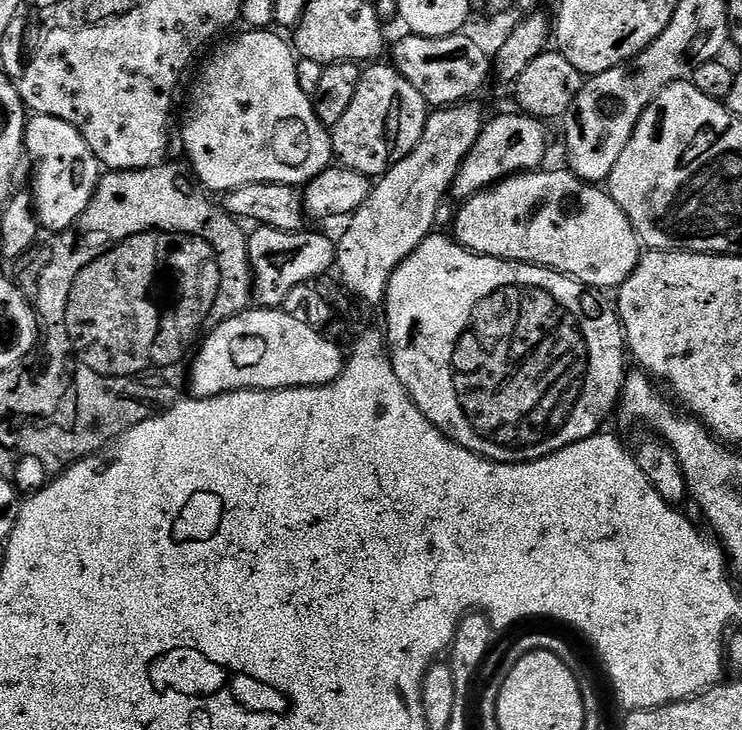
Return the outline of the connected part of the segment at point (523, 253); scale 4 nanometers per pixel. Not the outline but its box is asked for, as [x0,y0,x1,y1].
[454,170,642,289]

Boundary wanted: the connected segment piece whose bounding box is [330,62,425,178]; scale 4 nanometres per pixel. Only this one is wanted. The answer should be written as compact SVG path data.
M373 63L365 67L368 68L365 72L363 69L359 73L356 87L340 112L338 122L330 128L333 157L351 172L358 172L369 178L379 177L389 167L396 139L400 136L400 127L404 124L404 115L411 108L425 107L420 92L414 90L414 86L406 82L406 78L402 78L387 63L380 63Z

